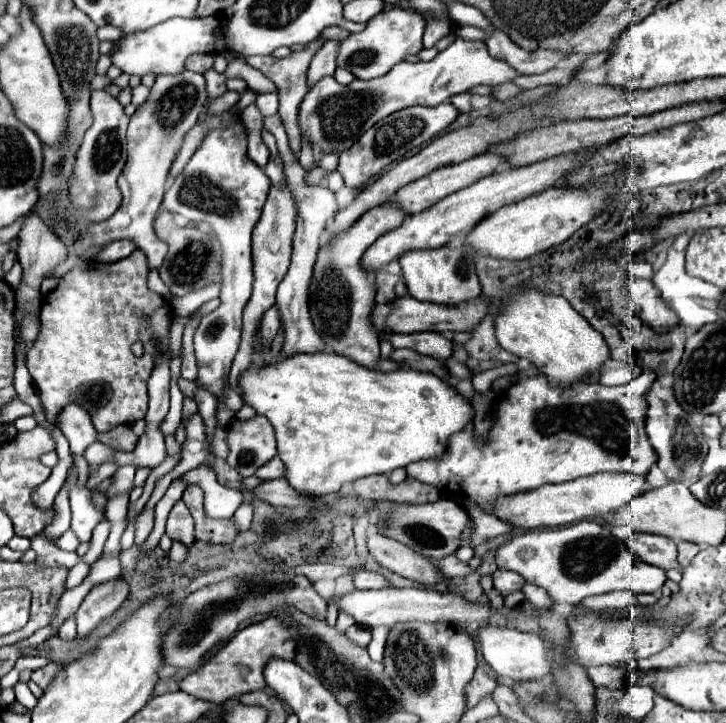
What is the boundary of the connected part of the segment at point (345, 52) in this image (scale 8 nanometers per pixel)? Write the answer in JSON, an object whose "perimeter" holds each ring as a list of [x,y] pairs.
{"perimeter":[[[403,8],[383,10],[367,22],[363,32],[349,34],[349,38],[345,38],[341,42],[337,66],[341,66],[341,68],[345,66],[361,80],[371,80],[371,78],[383,76],[397,62],[405,60],[405,56],[419,54],[423,50],[423,44],[421,44],[423,32],[425,32],[425,20],[421,18],[421,14],[411,12],[411,10],[403,10]]]}

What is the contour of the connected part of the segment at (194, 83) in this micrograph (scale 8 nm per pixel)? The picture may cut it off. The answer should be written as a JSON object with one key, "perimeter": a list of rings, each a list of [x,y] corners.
{"perimeter":[[[183,70],[173,76],[171,74],[157,76],[149,98],[131,116],[131,124],[127,130],[129,158],[119,176],[119,188],[123,192],[121,208],[109,220],[91,224],[83,242],[77,242],[73,248],[69,248],[71,254],[79,254],[87,246],[101,246],[119,238],[129,238],[137,244],[137,248],[141,248],[147,254],[149,268],[159,268],[161,260],[165,258],[167,244],[155,236],[153,220],[163,200],[165,180],[167,180],[171,162],[183,142],[183,136],[197,124],[201,106],[207,100],[209,96],[205,92],[205,80],[197,72]]]}

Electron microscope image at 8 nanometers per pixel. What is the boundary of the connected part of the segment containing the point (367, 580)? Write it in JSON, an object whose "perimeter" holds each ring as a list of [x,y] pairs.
{"perimeter":[[[371,570],[357,572],[353,582],[355,582],[355,588],[383,588],[383,586],[391,586],[387,578],[383,578],[377,572],[371,572]]]}

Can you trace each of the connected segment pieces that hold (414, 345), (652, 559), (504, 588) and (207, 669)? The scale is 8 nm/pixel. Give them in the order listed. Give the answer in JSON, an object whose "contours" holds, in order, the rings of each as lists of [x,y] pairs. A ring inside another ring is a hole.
{"contours":[[[[421,332],[421,334],[391,334],[389,342],[393,348],[411,348],[419,354],[447,360],[453,352],[453,342],[439,332]]],[[[633,532],[627,538],[627,546],[629,546],[629,550],[639,560],[645,560],[647,564],[657,564],[657,566],[661,566],[665,570],[679,568],[679,562],[677,562],[677,546],[667,536]]],[[[497,570],[497,572],[493,574],[493,586],[495,586],[495,590],[497,590],[503,598],[509,596],[509,594],[513,594],[513,592],[519,592],[519,590],[523,588],[523,584],[525,584],[525,578],[521,578],[521,576],[515,574],[515,572]]],[[[267,618],[255,622],[243,630],[239,630],[225,646],[221,646],[199,670],[191,672],[179,682],[179,690],[197,696],[199,700],[207,700],[213,704],[223,704],[229,698],[237,698],[245,692],[265,688],[265,680],[261,676],[265,660],[269,656],[281,656],[293,660],[293,640],[289,640],[289,632],[277,618]]]]}

